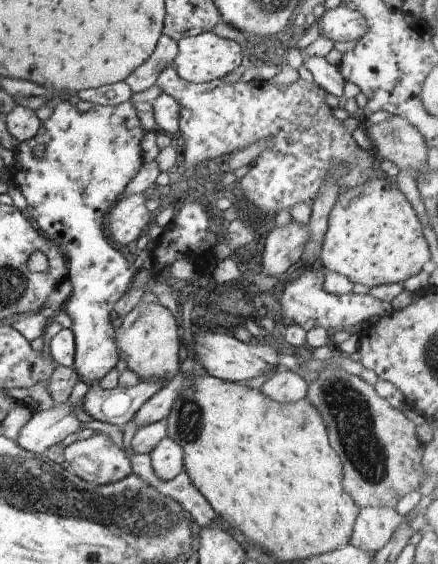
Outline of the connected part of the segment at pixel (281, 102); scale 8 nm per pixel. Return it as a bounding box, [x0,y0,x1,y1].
[155,66,379,218]

